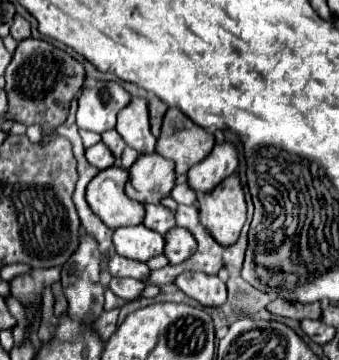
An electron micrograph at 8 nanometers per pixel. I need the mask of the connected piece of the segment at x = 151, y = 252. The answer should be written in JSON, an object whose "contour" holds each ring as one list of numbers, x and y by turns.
{"contour":[[144,225,118,227,114,231,114,247,116,253,126,259,148,261,150,257,162,253,164,237,152,229,146,229]]}

